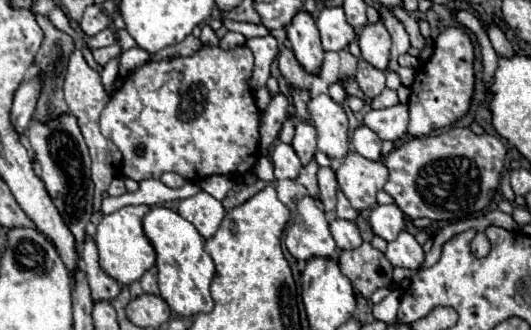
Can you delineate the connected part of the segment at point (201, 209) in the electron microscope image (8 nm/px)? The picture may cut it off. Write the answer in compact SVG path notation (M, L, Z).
M200 190L196 196L190 196L180 202L178 214L192 222L204 238L210 238L224 218L224 208L216 198Z

